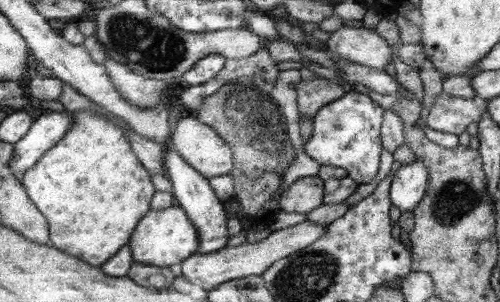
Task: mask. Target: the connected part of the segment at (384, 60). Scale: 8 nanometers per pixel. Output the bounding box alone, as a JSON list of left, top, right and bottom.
[326,25,393,70]

